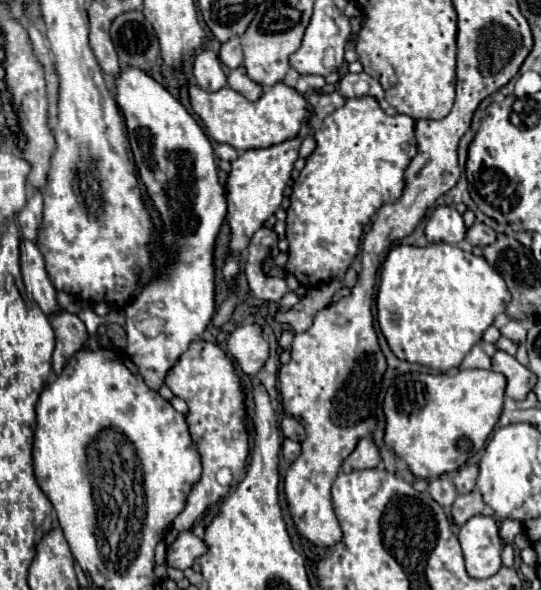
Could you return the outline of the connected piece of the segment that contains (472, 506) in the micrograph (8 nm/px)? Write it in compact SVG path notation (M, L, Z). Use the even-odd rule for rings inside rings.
M478 490L470 492L470 494L464 494L464 496L458 496L452 504L452 518L458 526L462 526L464 522L468 522L472 516L476 514L482 514L484 510L484 500L482 500L482 494Z

